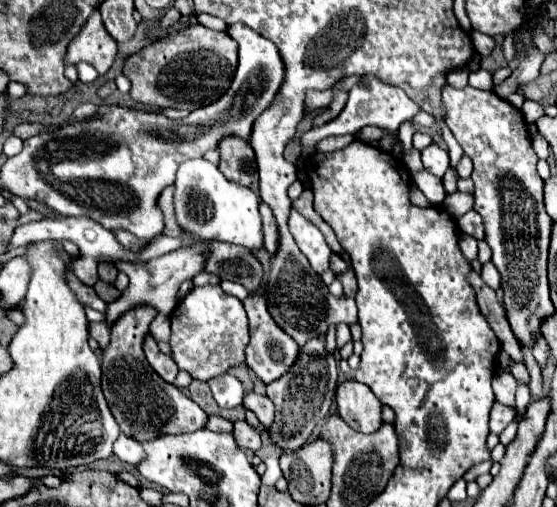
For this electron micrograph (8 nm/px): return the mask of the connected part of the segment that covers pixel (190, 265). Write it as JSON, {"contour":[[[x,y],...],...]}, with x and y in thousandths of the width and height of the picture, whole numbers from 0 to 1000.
{"contour":[[[339,485],[339,489],[321,489],[311,501],[296,501],[289,509],[268,513],[268,517],[210,517],[210,529],[221,533],[232,544],[232,564],[221,572],[221,580],[196,600],[192,607],[192,635],[203,639],[221,615],[250,604],[250,600],[271,600],[278,604],[285,615],[293,615],[296,623],[303,623],[318,600],[314,584],[321,572],[321,560],[329,552],[343,552],[354,536],[364,533],[368,517],[375,505],[375,489],[372,485]]]}

